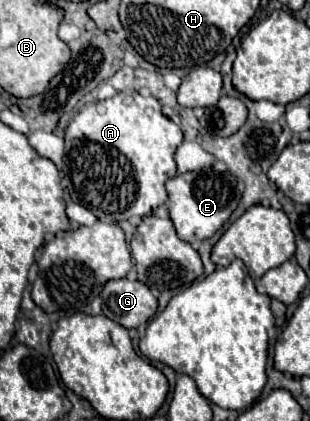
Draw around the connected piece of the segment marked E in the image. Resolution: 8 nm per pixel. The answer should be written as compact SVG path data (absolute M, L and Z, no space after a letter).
M215 169L175 175L171 181L167 181L167 193L169 193L167 203L169 203L171 221L179 237L187 243L209 239L211 235L215 235L241 203L237 177L233 177L231 173L217 173Z

